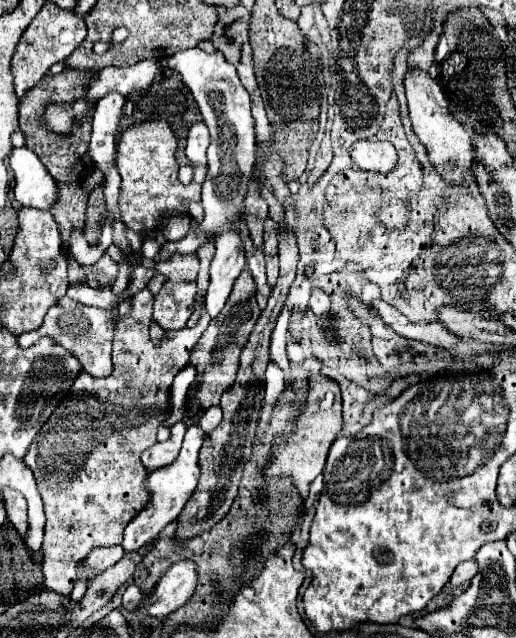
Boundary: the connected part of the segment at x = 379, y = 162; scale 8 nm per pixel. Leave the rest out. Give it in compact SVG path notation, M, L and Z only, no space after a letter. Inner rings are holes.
M358 141L350 155L360 169L372 173L390 173L398 161L396 149L388 141Z

